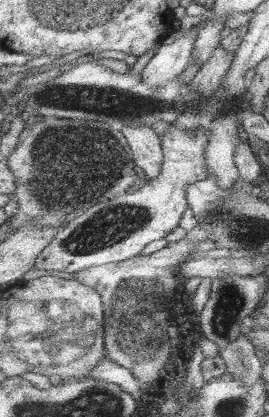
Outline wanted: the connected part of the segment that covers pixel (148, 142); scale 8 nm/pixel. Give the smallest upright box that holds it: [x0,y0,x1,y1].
[120,124,165,179]

